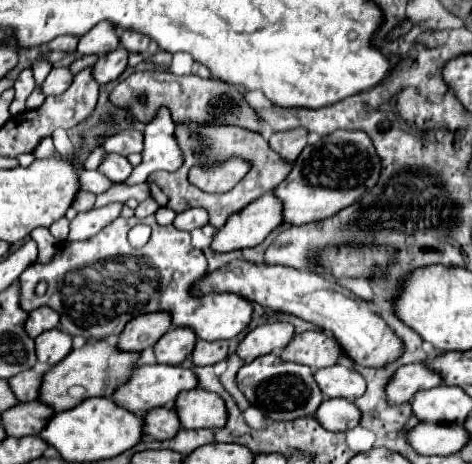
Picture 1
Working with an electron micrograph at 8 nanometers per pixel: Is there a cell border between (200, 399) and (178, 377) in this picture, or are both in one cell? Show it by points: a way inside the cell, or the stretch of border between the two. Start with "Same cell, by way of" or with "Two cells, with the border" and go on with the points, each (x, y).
Two cells, with the border (173, 407), (174, 402), (176, 401), (176, 398), (178, 397), (178, 394), (180, 392), (186, 390), (193, 390), (194, 388), (198, 387)

